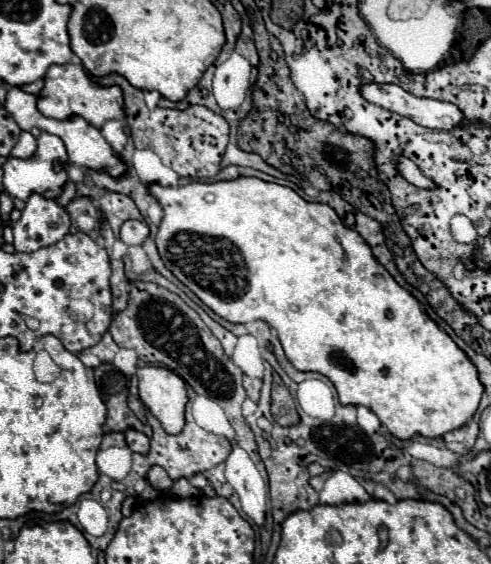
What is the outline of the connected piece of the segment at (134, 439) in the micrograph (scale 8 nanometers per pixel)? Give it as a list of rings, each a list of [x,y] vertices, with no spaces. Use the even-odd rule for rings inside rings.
[[[129,428],[129,430],[125,432],[125,440],[127,440],[127,446],[129,446],[133,452],[145,454],[145,452],[149,450],[149,438],[147,438],[143,432],[139,432],[139,430]]]

